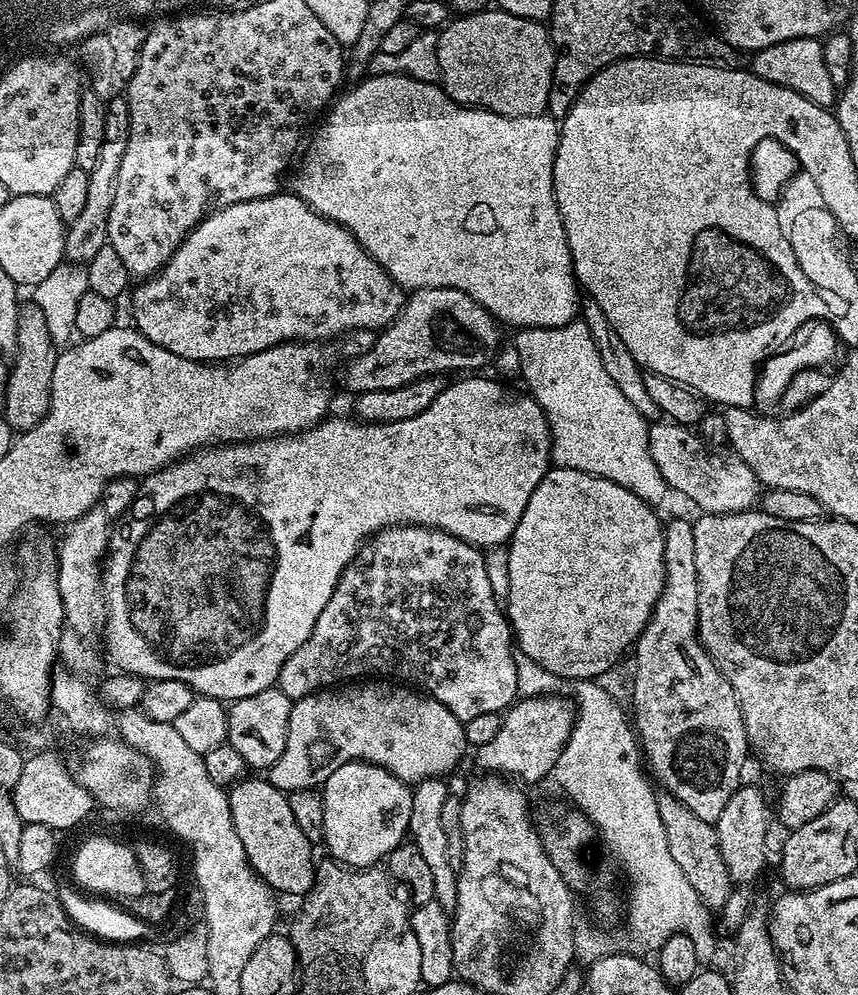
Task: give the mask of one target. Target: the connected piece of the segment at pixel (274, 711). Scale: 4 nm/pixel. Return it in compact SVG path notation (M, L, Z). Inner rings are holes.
M278 686L250 694L250 698L231 701L228 708L228 743L242 754L242 758L246 758L249 769L267 770L278 762L278 758L282 758L293 703Z

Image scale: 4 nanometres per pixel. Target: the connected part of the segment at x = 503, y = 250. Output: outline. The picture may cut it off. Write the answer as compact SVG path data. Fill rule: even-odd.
M395 73L371 75L365 75L356 82L361 84L354 85L349 92L341 91L327 109L328 121L317 130L316 144L308 148L308 157L296 180L295 195L306 201L308 207L313 208L318 215L327 216L354 234L357 242L386 270L386 274L390 274L392 281L405 290L462 290L496 317L501 325L513 324L516 330L562 327L575 321L582 308L581 293L578 291L576 274L572 271L572 255L566 230L562 226L562 214L558 214L554 198L554 158L560 141L560 124L547 114L510 118L485 108L469 108L466 104L454 102L454 98L447 96L439 83L422 82Z

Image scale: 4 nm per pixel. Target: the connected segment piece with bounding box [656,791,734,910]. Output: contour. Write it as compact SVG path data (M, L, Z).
M661 791L657 795L658 815L662 817L662 826L666 826L666 846L670 846L670 854L674 857L674 862L678 862L678 870L686 874L686 882L694 886L700 901L708 907L709 910L719 910L726 906L727 900L734 887L734 882L730 878L730 870L726 870L726 862L722 858L722 850L718 850L718 834L715 827L709 821L698 818L694 810L690 810L678 798L674 798L672 793Z

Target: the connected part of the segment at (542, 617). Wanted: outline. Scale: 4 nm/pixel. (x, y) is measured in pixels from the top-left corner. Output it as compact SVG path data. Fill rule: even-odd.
M549 467L544 480L538 482L534 494L530 494L530 502L526 502L526 510L522 510L522 518L514 530L511 540L506 545L509 554L510 588L506 599L506 615L512 626L515 647L522 654L532 658L540 667L544 667L559 677L561 681L577 682L603 678L620 660L624 651L631 649L642 634L648 619L652 617L656 603L664 589L664 524L656 517L657 509L643 501L638 495L631 493L626 486L607 481L594 474L583 473L582 470Z

